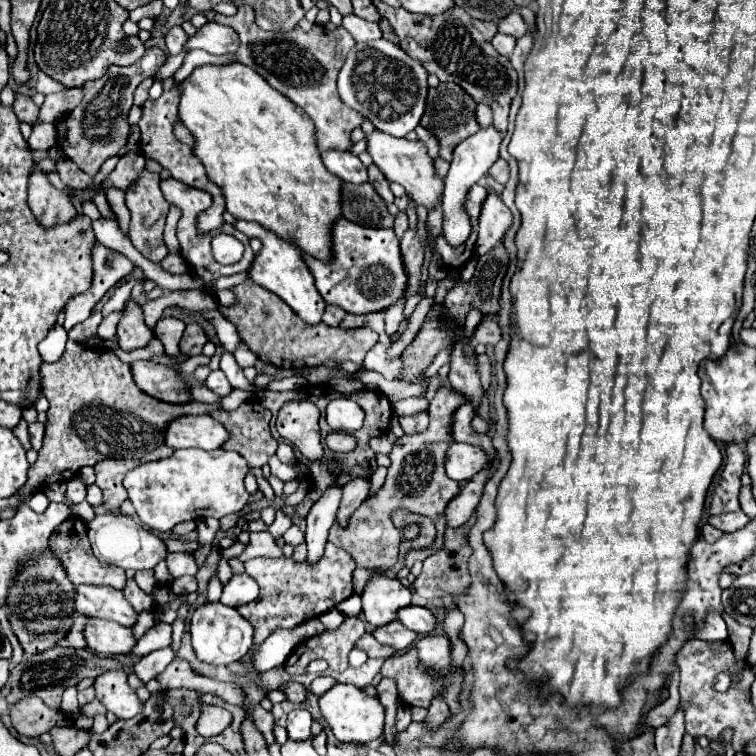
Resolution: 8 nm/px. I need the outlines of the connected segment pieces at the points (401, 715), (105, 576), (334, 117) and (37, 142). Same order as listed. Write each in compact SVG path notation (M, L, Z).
M403 702L397 704L397 716L395 716L395 726L397 730L405 730L411 724L411 714L407 714L407 706Z
M69 518L69 520L65 520L57 528L57 532L53 532L53 536L49 540L49 546L57 552L57 556L61 556L61 562L65 564L65 570L69 572L69 578L73 582L77 582L77 584L93 584L93 586L111 586L115 590L123 590L127 586L125 570L123 568L117 568L113 564L99 562L93 556L93 550L89 548L89 540L87 540L85 528L87 528L85 522L75 520L75 518Z
M241 6L235 16L217 14L215 22L233 26L239 34L239 50L235 52L235 62L241 62L261 74L271 88L287 96L293 104L301 106L307 116L315 122L317 128L317 146L325 150L343 150L349 152L351 132L361 126L363 116L345 108L337 96L337 74L349 48L353 48L353 36L341 26L337 30L327 30L323 26L313 26L309 32L303 32L299 26L289 32L265 32L255 24L255 12L251 6Z
M49 122L35 124L31 138L29 138L29 146L33 150L49 150L49 148L53 148L53 144L57 144L55 124L49 124Z

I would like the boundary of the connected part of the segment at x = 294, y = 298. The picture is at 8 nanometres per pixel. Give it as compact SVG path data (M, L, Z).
M235 220L233 222L233 226L249 238L256 237L263 242L261 252L257 254L257 258L253 262L251 280L255 280L259 286L275 292L283 302L287 302L293 308L293 312L297 316L301 316L303 322L319 324L327 304L325 304L325 300L321 300L321 296L315 288L315 282L313 282L313 274L311 274L309 266L305 264L299 248L293 248L291 244L285 244L285 240L273 236L273 232L265 232L263 228L259 228L259 224L253 224L253 222L246 220Z

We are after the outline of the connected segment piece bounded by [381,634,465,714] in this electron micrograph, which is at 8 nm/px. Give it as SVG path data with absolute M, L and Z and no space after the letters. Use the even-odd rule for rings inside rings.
M431 634L431 636L421 638L421 650L417 646L411 646L409 650L405 650L401 654L391 656L389 660L385 660L381 672L383 672L383 676L389 676L389 678L397 680L399 696L409 706L429 708L431 700L435 696L441 696L447 702L451 714L457 714L461 710L459 694L461 694L461 684L463 684L463 674L465 672L463 672L463 666L457 668L457 664L453 662L451 642L445 636ZM445 686L447 686L447 690L441 690Z

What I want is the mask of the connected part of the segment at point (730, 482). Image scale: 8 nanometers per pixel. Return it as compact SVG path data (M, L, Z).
M725 444L725 464L721 468L719 482L713 490L709 514L723 514L739 510L739 488L741 488L741 474L745 470L745 454L739 444Z

